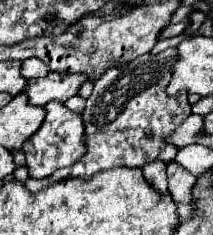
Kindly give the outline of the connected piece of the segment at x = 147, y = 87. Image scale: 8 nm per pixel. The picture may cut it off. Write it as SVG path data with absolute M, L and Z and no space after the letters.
M166 49L158 55L144 53L134 61L118 67L110 67L96 83L92 95L86 99L86 109L82 111L84 127L86 127L86 155L82 161L74 163L68 169L56 171L48 179L32 181L30 177L24 181L28 191L38 191L48 187L54 181L66 177L92 177L102 169L112 167L142 167L148 161L172 161L176 155L176 147L166 143L164 137L172 133L192 111L188 103L188 93L168 95L166 85L172 77L176 49Z

